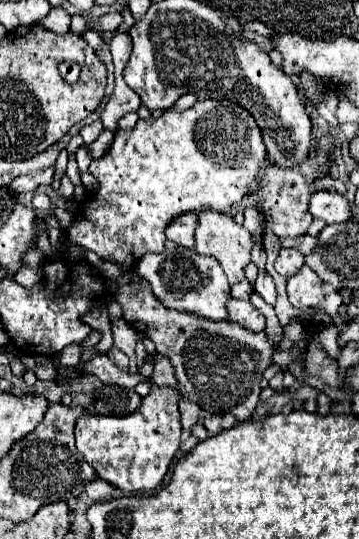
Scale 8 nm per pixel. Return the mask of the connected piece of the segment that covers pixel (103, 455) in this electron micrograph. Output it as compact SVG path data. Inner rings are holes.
M151 386L147 398L143 398L141 408L129 416L105 416L83 414L75 426L75 446L95 474L123 492L153 490L161 484L169 470L175 452L181 446L181 418L177 400L181 394L169 388ZM99 458L103 466L99 466Z

